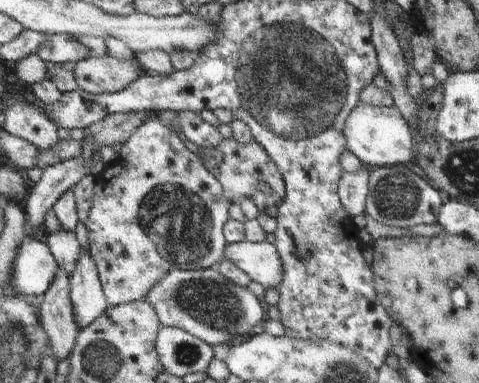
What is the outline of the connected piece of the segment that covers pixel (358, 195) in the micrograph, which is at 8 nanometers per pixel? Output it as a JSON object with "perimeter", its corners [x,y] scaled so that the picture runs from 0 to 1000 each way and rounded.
{"perimeter":[[[758,433],[747,449],[716,449],[706,483],[706,512],[722,559],[737,572],[762,554],[762,522],[768,507],[770,439]]]}

